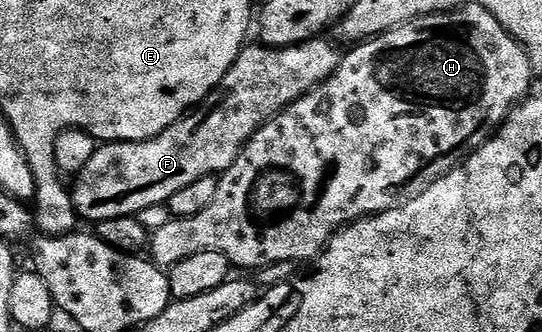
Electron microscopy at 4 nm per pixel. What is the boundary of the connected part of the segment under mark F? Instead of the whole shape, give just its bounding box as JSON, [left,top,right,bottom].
[71,39,343,223]

